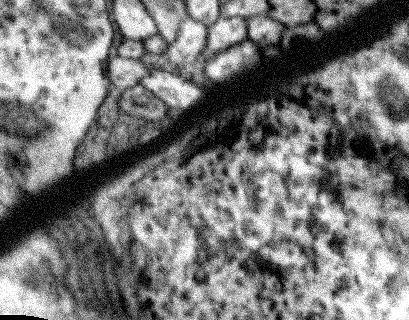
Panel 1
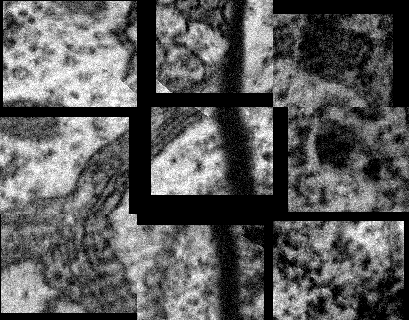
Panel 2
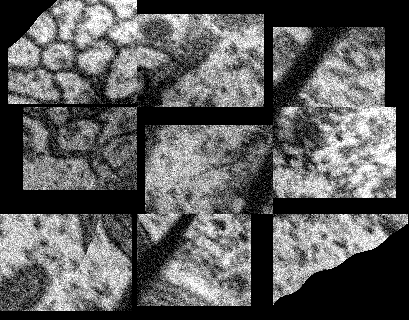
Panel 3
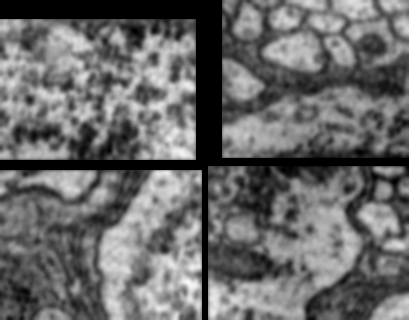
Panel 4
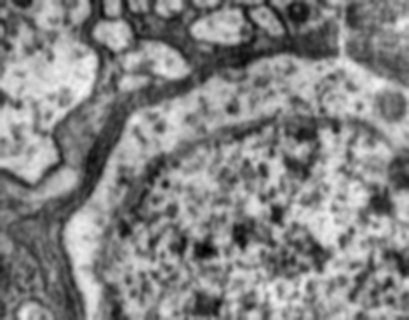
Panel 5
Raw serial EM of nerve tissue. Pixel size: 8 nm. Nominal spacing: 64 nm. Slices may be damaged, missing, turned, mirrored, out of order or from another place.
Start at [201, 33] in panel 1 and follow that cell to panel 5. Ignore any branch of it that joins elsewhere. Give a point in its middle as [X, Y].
[170, 2]

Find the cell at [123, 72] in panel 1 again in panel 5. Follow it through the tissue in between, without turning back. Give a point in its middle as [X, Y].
[116, 34]

